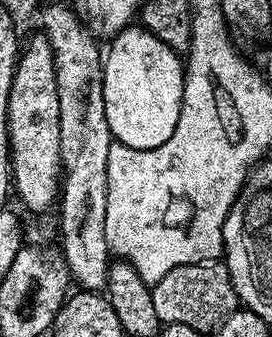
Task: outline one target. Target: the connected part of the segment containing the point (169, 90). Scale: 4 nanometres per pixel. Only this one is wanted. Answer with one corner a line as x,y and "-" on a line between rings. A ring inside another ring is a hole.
139,24
126,26
120,34
110,39
109,46
111,51
106,51
103,62
103,92
112,139
138,150
152,150
165,144
165,140
173,136
173,128
177,128
177,116
181,116
184,59

